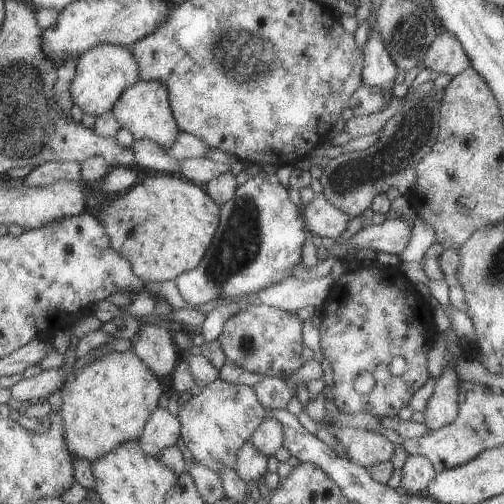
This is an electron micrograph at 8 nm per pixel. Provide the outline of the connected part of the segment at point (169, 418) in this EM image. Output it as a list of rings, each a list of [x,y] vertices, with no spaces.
[[[158,407],[148,418],[137,441],[144,455],[156,457],[164,448],[178,445],[181,439],[181,425],[167,409]]]

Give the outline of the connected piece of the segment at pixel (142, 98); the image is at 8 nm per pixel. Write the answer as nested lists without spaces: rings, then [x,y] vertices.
[[[138,80],[132,87],[124,90],[111,112],[121,129],[128,130],[136,141],[148,139],[168,151],[178,139],[180,130],[169,106],[166,86],[162,82]]]

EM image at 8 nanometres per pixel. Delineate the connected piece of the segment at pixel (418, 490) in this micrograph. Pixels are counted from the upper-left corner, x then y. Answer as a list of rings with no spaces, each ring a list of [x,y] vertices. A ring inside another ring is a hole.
[[[407,456],[402,468],[400,489],[410,495],[426,494],[430,482],[436,476],[436,470],[427,459],[420,456]]]

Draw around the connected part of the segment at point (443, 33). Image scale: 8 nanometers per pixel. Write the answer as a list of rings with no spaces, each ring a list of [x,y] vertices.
[[[441,28],[439,36],[428,46],[424,66],[440,75],[454,77],[469,68],[470,60],[459,39],[447,29]]]

